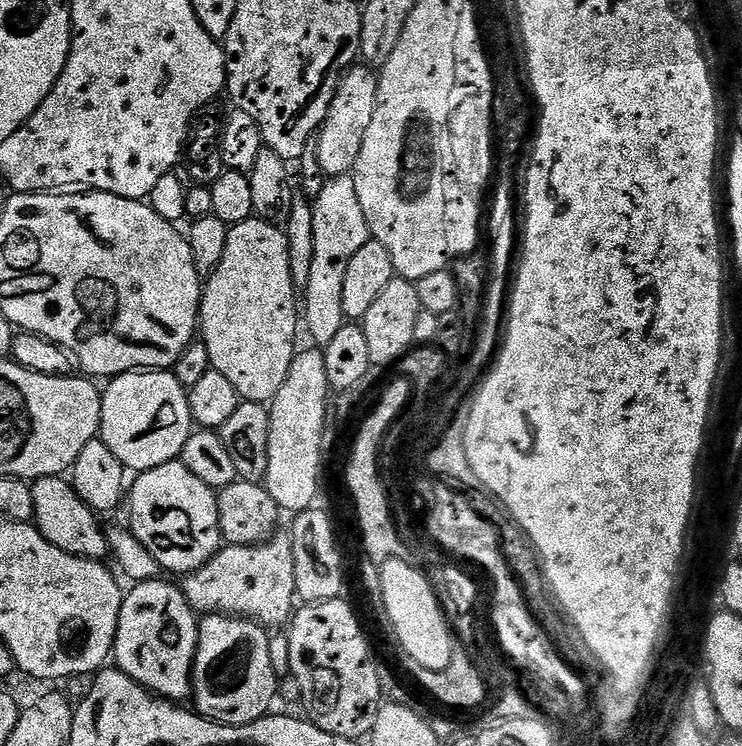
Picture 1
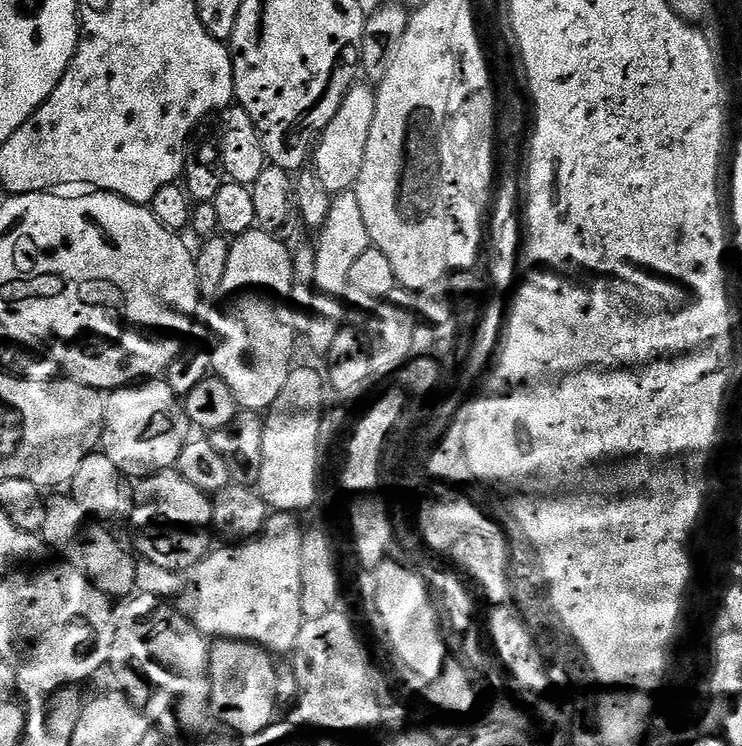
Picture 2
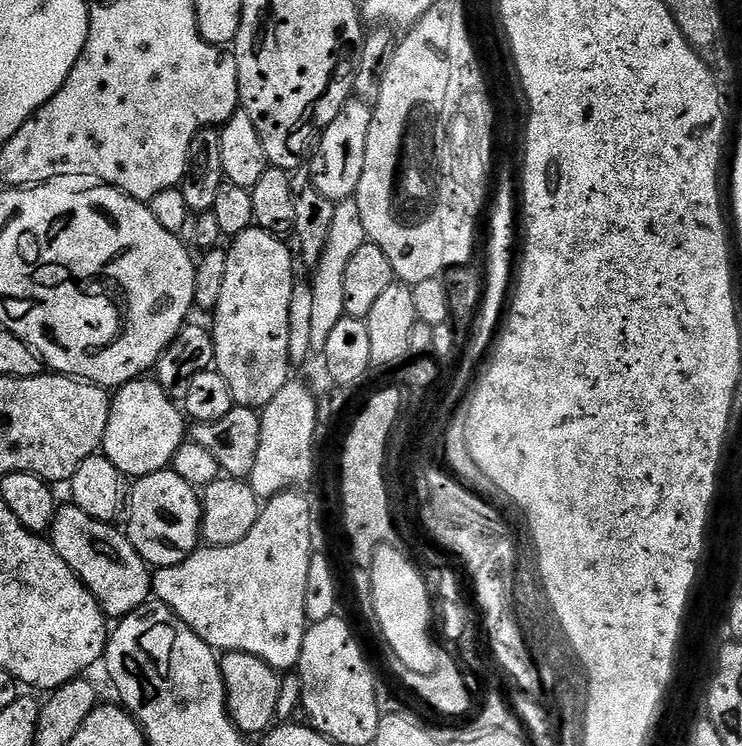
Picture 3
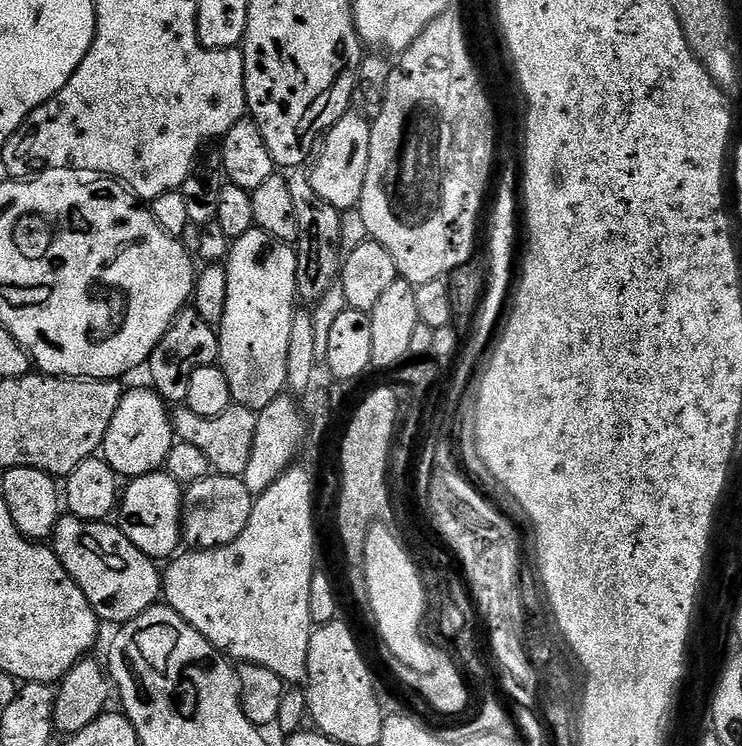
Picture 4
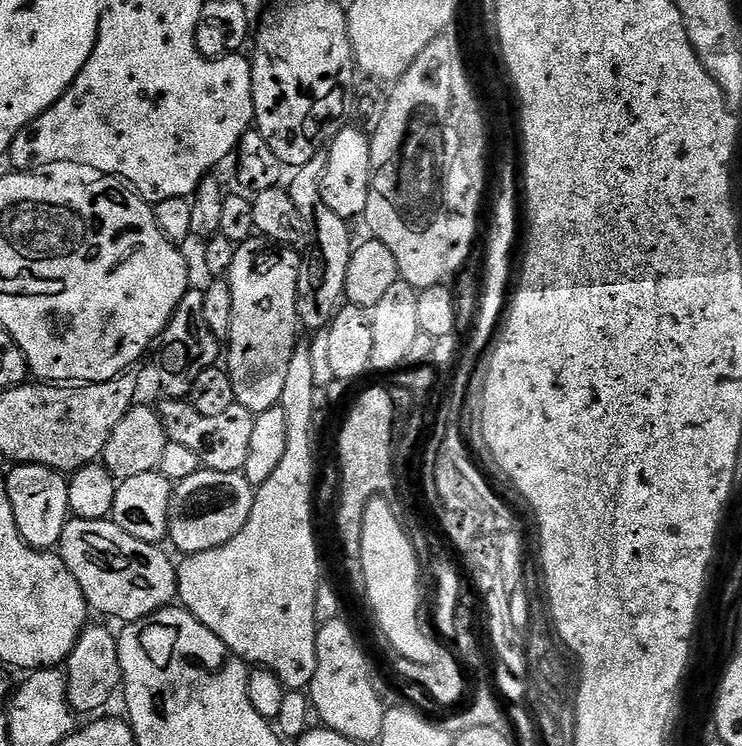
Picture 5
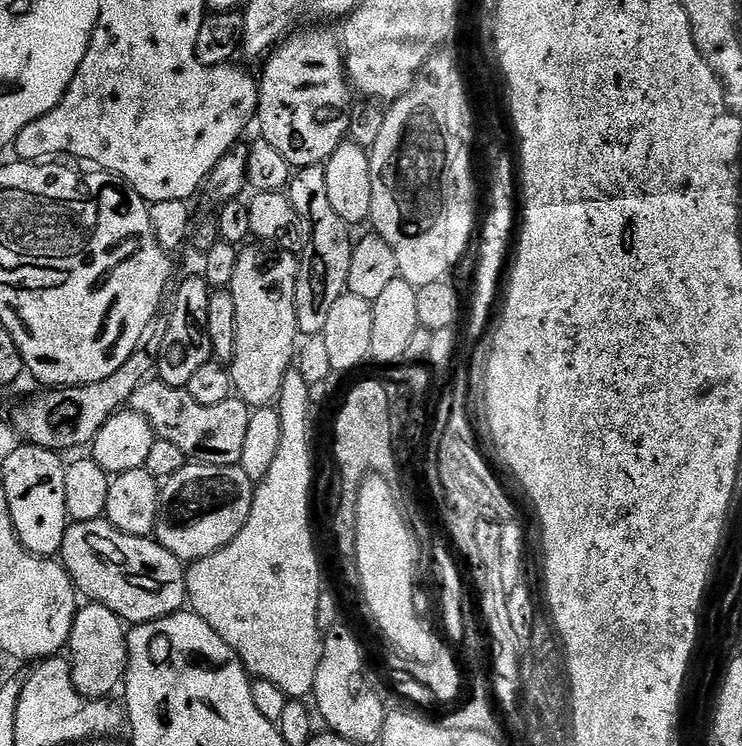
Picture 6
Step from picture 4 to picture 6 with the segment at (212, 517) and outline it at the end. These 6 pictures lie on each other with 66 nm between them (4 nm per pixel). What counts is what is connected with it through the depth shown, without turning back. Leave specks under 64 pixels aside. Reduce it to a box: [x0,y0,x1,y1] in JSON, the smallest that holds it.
[154,462,256,562]

